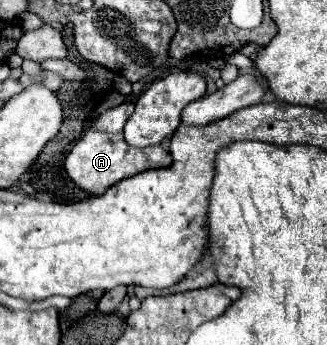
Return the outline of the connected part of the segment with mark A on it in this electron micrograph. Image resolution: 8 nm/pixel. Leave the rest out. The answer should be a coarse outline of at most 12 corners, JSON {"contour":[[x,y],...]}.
{"contour":[[131,102],[103,112],[67,154],[65,170],[99,196],[171,164],[161,146],[125,144]]}

